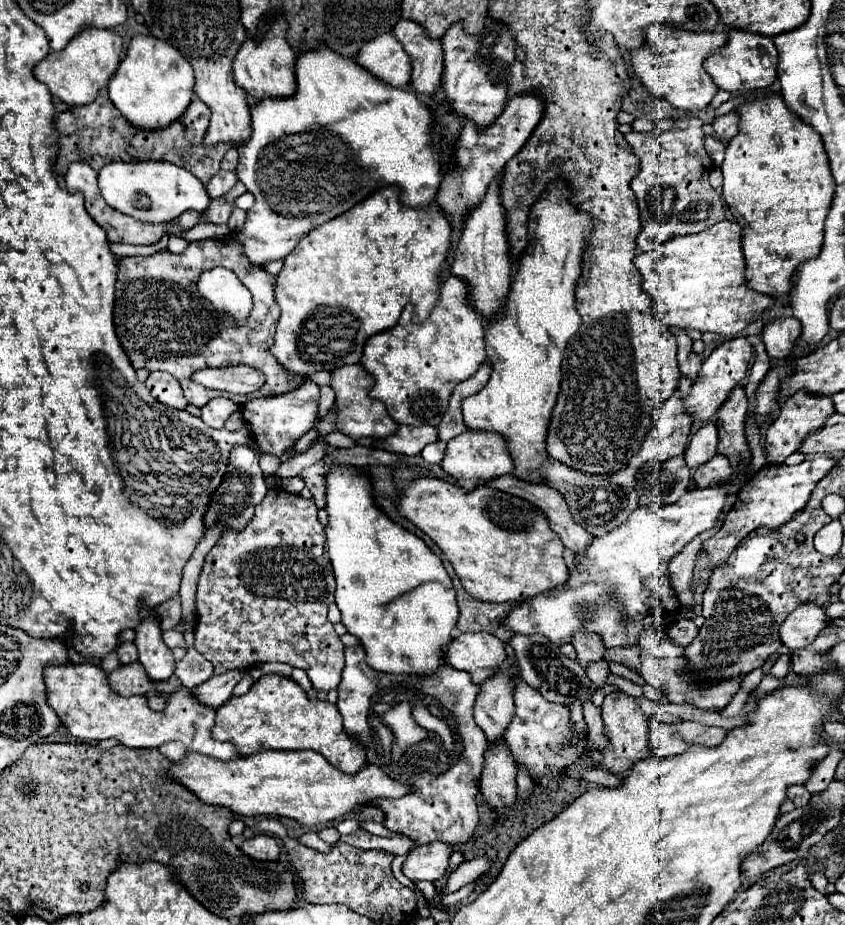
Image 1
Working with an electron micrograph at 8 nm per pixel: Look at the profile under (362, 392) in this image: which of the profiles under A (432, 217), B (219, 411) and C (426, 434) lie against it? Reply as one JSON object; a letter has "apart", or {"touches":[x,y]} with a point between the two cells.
{"A":{"touches":[344,365]},"B":"apart","C":{"touches":[388,435]}}

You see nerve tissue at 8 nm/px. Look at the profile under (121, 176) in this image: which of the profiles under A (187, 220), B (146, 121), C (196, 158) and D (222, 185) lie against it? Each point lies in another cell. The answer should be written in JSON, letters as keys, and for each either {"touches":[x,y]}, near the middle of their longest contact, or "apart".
{"A":{"touches":[191,209]},"B":"apart","C":{"touches":[158,160]},"D":{"touches":[207,193]}}

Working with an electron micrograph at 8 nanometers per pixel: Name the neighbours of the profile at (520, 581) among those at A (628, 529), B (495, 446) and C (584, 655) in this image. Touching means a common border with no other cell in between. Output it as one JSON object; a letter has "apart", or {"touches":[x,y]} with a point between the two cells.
{"A":{"touches":[546,591]},"B":{"touches":[469,491]},"C":"apart"}

